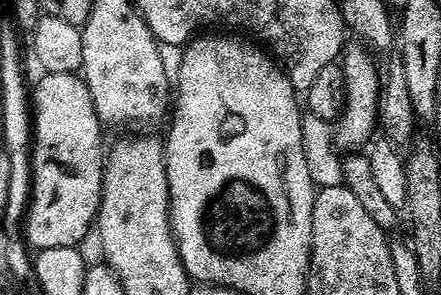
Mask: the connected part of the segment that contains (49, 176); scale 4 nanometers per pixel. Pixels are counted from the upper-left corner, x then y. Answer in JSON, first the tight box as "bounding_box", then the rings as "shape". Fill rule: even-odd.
{"bounding_box":[22,73,106,251],"shape":[[[44,73],[41,76],[36,83],[36,92],[33,90],[30,95],[31,102],[36,102],[34,142],[30,147],[31,198],[28,201],[26,222],[22,227],[27,246],[36,251],[83,244],[83,239],[90,235],[96,222],[106,166],[105,128],[94,109],[90,89],[83,78],[76,73]]]}

